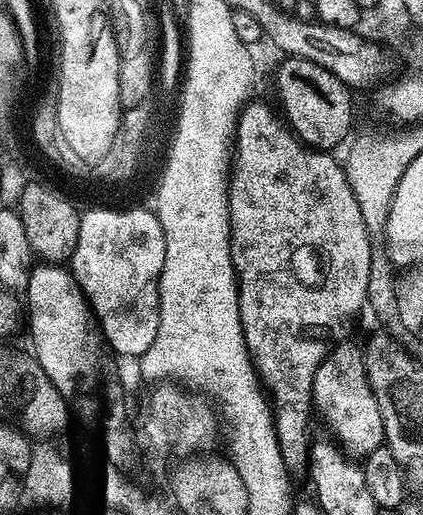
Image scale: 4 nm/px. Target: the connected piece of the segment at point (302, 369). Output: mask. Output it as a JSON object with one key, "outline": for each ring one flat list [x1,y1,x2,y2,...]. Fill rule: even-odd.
{"outline":[[257,101,251,102,243,111,241,118,238,122,238,130,236,132,236,156,232,165,232,176,230,183,230,228,231,228,231,242,230,242,230,252,234,257,234,270,238,272,238,304,240,305,240,321,242,322,242,328,244,329,244,337,246,338,246,344,250,350,250,357,254,360,254,370,257,371,259,380,264,384,265,390,268,392,269,398,278,402,278,412,274,415,282,415,282,419,274,419,276,433,282,431,282,439,279,441,280,449,286,447,286,454,283,455,284,461,286,462,287,469,291,473,298,473,298,471,307,470,308,464,310,462,310,450,312,448,312,438,310,439,310,411,312,415,312,408,314,407,314,397,313,397,313,379,316,377,316,371,320,368,321,363,325,360,325,357,331,350,335,348,337,344,341,344,343,341,349,340,350,335,350,318,353,315,358,315,367,306,366,294,368,293,368,277,370,276,370,268,372,266,372,260,375,258,374,251,370,248,370,239,372,239,372,232,366,228,364,225,364,217,360,217,360,205,356,201,356,197,352,193,350,188,350,182,346,176,343,164,338,163,333,158,333,154,320,151,317,149,311,149,302,142,288,127,281,118,280,120,274,116,274,111,270,107,265,107,262,103,257,103]]}

